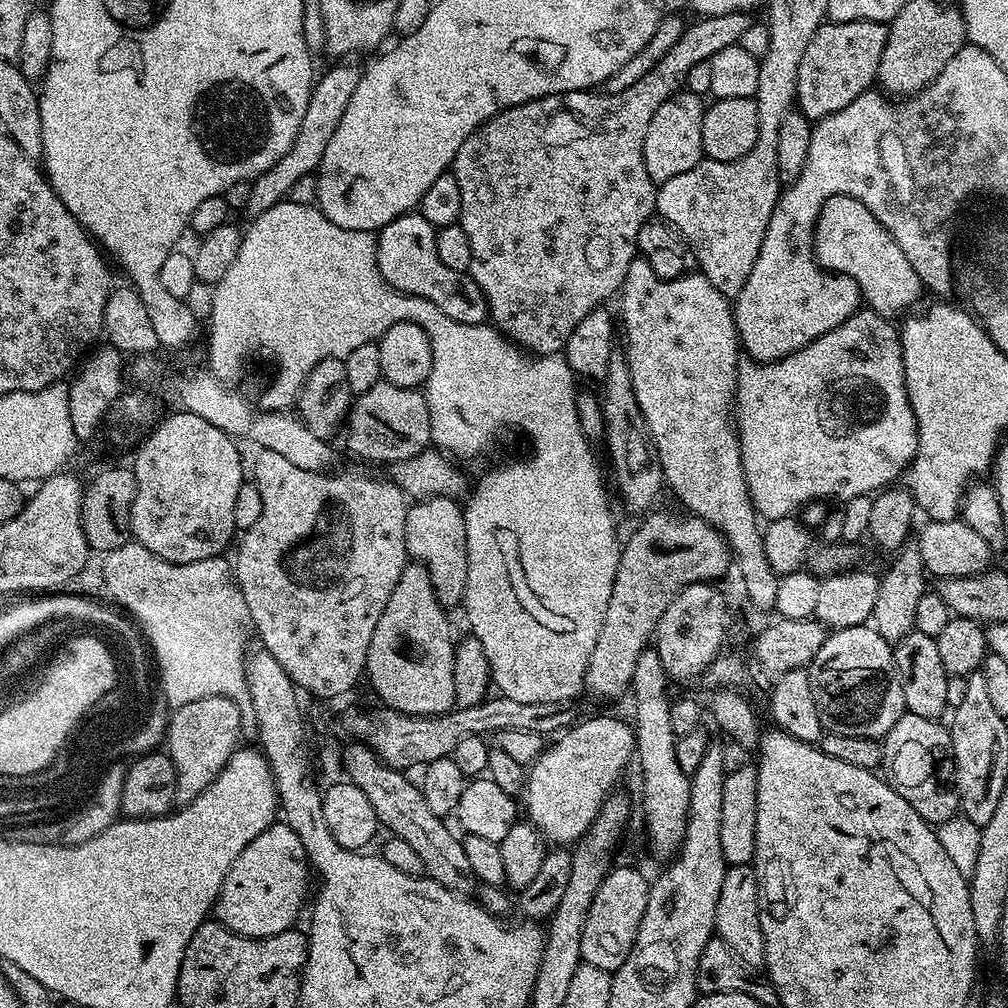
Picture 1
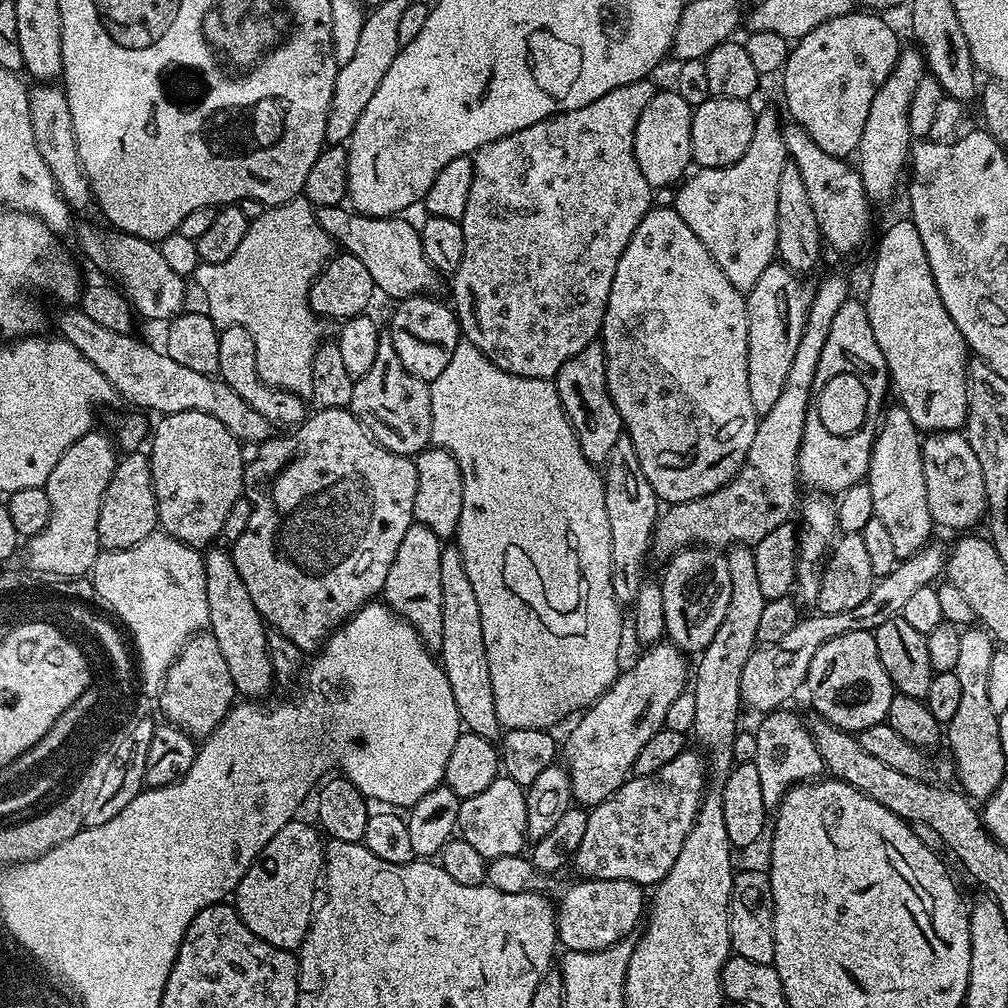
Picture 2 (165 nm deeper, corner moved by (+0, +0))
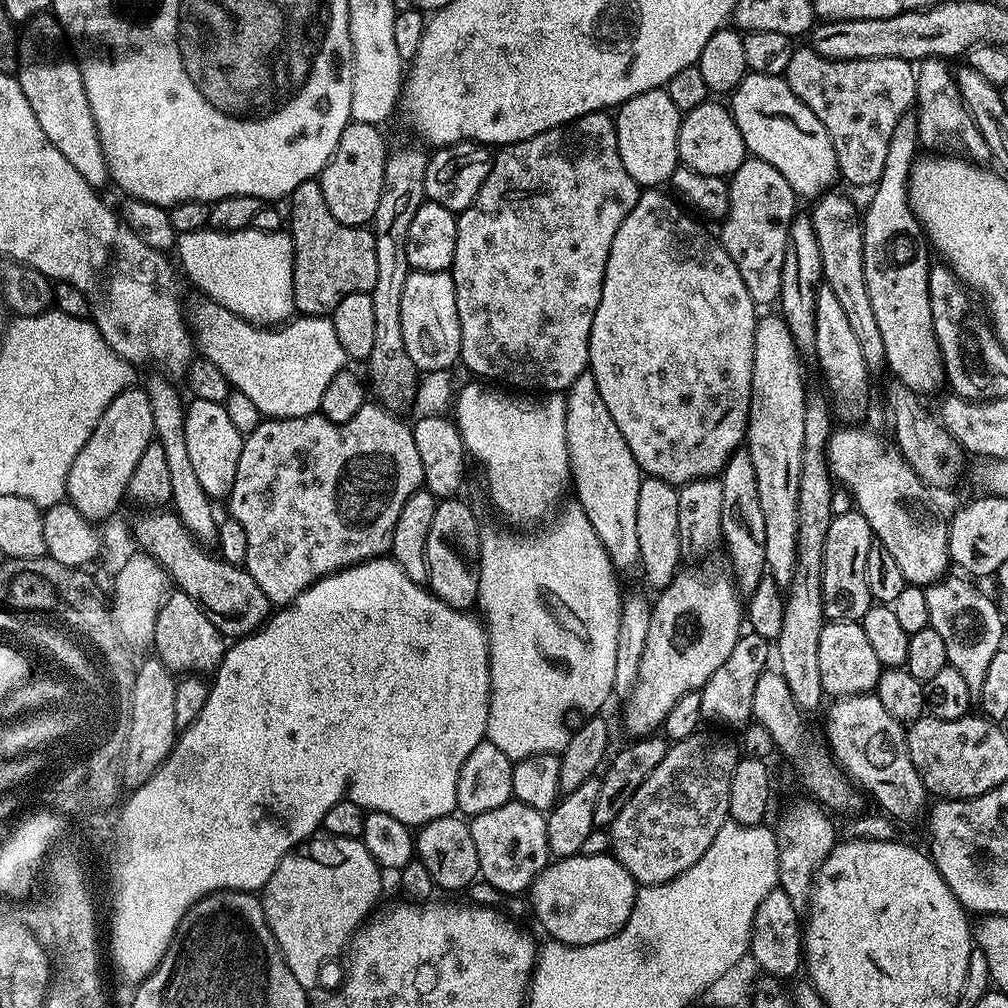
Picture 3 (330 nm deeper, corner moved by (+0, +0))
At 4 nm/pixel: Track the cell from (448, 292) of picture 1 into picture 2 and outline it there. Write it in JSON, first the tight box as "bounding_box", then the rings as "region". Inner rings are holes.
{"bounding_box":[316,205,442,300],"region":[[[343,205],[316,208],[316,221],[345,253],[358,258],[368,269],[380,294],[393,300],[407,296],[423,296],[435,293],[442,280],[441,273],[430,266],[426,254],[422,254],[420,229],[402,216],[373,217]]]}

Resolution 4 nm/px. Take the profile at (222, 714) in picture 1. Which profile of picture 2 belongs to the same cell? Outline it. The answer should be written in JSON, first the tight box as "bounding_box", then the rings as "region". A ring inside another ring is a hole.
{"bounding_box":[159,630,237,738],"region":[[[201,630],[187,637],[160,686],[159,711],[164,714],[163,719],[177,724],[193,738],[207,738],[228,717],[237,700],[234,678],[230,678],[226,658],[222,658],[222,650],[218,650],[211,631]]]}

